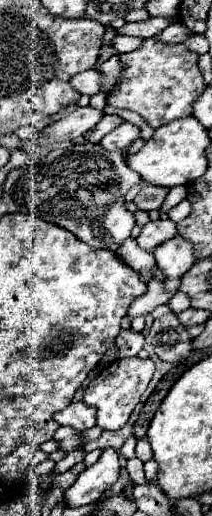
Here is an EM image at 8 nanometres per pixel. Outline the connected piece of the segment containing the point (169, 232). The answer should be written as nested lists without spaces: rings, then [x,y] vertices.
[[[157,219],[157,221],[149,221],[143,229],[141,235],[137,239],[139,247],[151,251],[155,249],[159,243],[171,239],[177,235],[177,225],[171,219]]]

